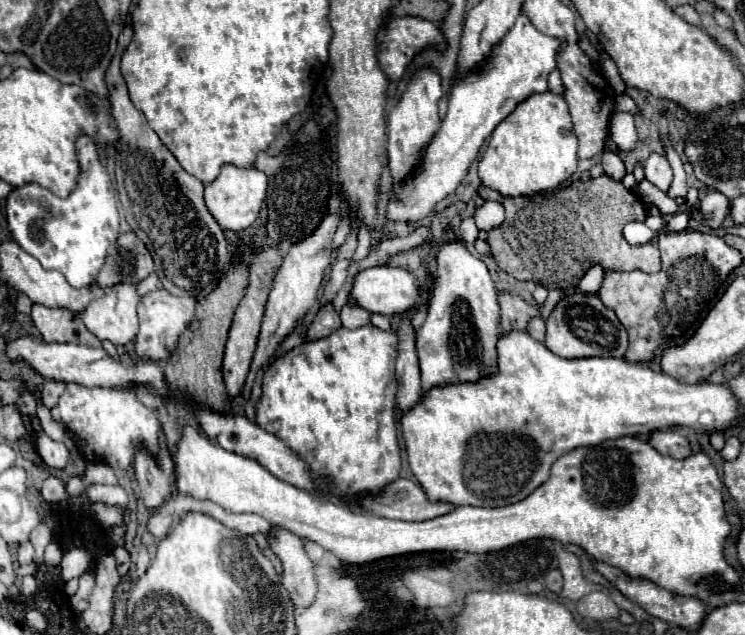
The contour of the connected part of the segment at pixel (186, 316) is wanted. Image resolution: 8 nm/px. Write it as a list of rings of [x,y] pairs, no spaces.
[[[167,290],[147,292],[139,304],[139,334],[135,340],[137,356],[143,360],[163,360],[177,346],[179,336],[195,316],[195,300],[191,296],[173,296]]]

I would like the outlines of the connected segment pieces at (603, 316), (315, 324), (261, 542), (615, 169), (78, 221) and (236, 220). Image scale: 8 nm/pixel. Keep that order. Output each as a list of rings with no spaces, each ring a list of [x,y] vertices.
[[[567,294],[563,296],[547,318],[545,346],[561,358],[587,358],[587,356],[613,356],[623,358],[627,352],[627,332],[613,310],[605,308],[597,294]]]
[[[325,306],[325,308],[321,308],[317,312],[315,320],[309,324],[309,328],[307,328],[307,340],[325,338],[325,336],[333,334],[339,328],[341,328],[339,314],[333,310],[333,306]]]
[[[257,534],[257,536],[253,536],[255,538],[255,542],[257,542],[257,546],[259,546],[259,550],[273,562],[273,566],[275,566],[275,572],[277,574],[281,574],[281,562],[279,562],[279,558],[271,552],[271,548],[269,548],[269,544],[267,544],[267,540],[265,540],[265,536],[263,534]]]
[[[605,150],[601,164],[603,164],[605,174],[611,176],[611,178],[615,178],[615,180],[621,180],[625,176],[625,164],[623,164],[623,160],[615,152]]]
[[[79,134],[77,142],[75,142],[75,150],[77,150],[81,172],[77,178],[77,186],[73,188],[73,192],[67,198],[59,198],[53,192],[47,192],[39,184],[25,184],[21,188],[11,190],[11,194],[5,198],[5,210],[7,210],[7,228],[19,246],[27,254],[37,258],[45,270],[59,270],[71,286],[83,288],[83,286],[95,284],[95,278],[107,258],[109,246],[121,234],[121,224],[119,224],[115,188],[113,188],[111,176],[107,172],[107,164],[101,158],[97,144],[87,134]]]
[[[225,164],[221,168],[221,174],[217,176],[217,180],[213,180],[211,184],[205,186],[205,202],[207,202],[209,212],[215,216],[215,220],[219,222],[219,226],[223,230],[241,232],[259,218],[259,210],[265,200],[265,192],[267,192],[267,176],[261,170],[237,168],[233,164]]]

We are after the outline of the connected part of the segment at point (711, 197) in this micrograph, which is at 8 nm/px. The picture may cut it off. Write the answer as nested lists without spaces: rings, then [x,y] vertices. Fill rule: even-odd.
[[[715,190],[707,192],[707,196],[701,200],[701,214],[709,228],[719,228],[729,214],[729,198]]]

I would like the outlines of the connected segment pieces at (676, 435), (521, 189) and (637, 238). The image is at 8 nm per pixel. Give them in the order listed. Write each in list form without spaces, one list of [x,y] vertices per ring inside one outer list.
[[[665,430],[665,432],[653,432],[649,442],[657,448],[659,454],[667,454],[671,458],[687,458],[693,454],[691,442],[687,436],[683,436],[679,430]]]
[[[535,92],[493,130],[479,162],[479,178],[503,196],[529,196],[557,188],[577,170],[577,160],[577,138],[565,98]]]
[[[629,222],[627,226],[625,226],[625,230],[623,230],[623,236],[625,236],[625,240],[629,242],[629,244],[645,244],[645,242],[651,242],[653,240],[653,236],[655,236],[655,232],[653,230],[649,230],[643,222]]]

